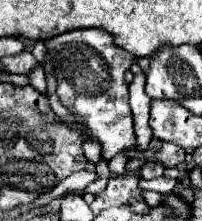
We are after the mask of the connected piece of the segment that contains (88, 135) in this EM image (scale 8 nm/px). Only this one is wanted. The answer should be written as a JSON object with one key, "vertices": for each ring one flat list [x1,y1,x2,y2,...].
{"vertices":[[74,29,62,35,56,35,46,43,46,61,44,71,56,73,58,81,58,97,60,103,72,115,72,121,56,115,50,119,46,113,40,117,50,125,64,125,68,131,80,135,82,139,96,139,102,149,102,159,110,161,118,153,126,153,128,159,146,159,154,163,162,163,166,167,176,167,184,163,186,151,178,149,174,143,166,143,160,139,152,139,148,149,140,151,136,147,136,133,132,125,132,113,128,105,128,91,124,87,124,71,134,63,134,57,124,49,114,45,110,33,102,29]]}

